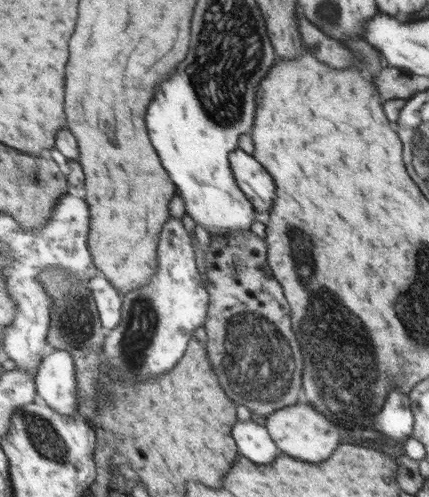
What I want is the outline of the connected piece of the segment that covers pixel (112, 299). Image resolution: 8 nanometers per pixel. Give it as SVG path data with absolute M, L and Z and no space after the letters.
M104 276L90 280L88 288L92 291L93 299L96 301L96 307L105 328L108 331L116 328L120 324L121 317L122 296L120 296L120 292Z

